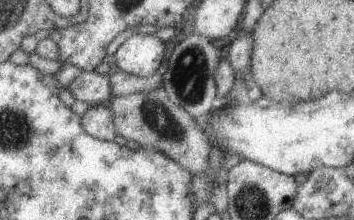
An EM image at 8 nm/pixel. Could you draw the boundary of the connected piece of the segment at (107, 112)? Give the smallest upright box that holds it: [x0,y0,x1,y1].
[83,103,120,142]

